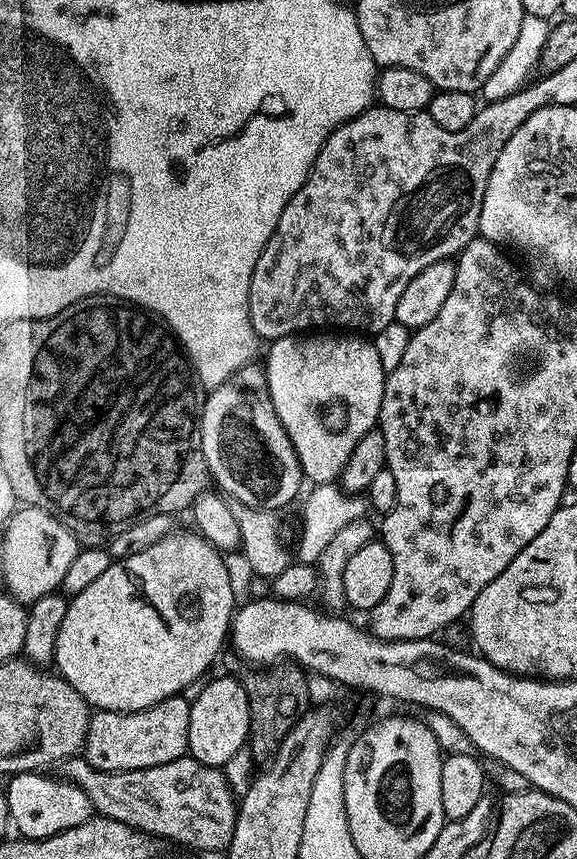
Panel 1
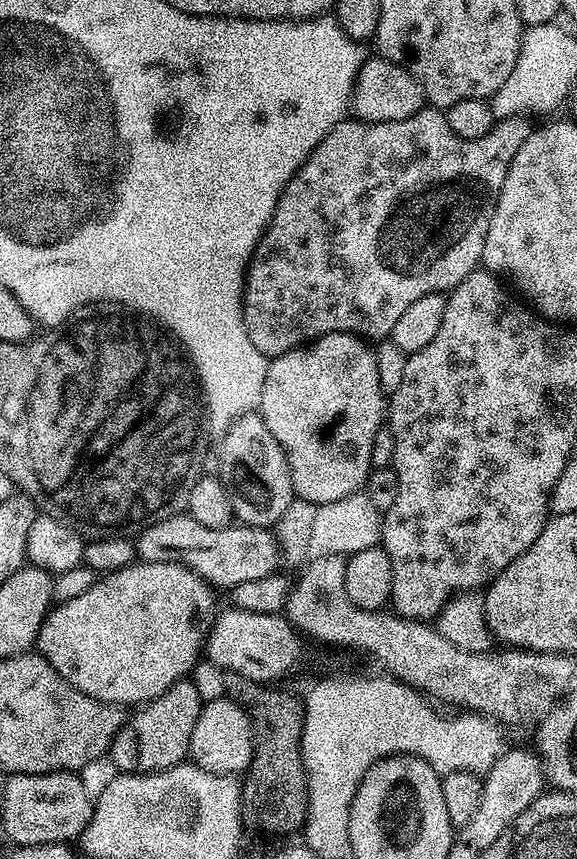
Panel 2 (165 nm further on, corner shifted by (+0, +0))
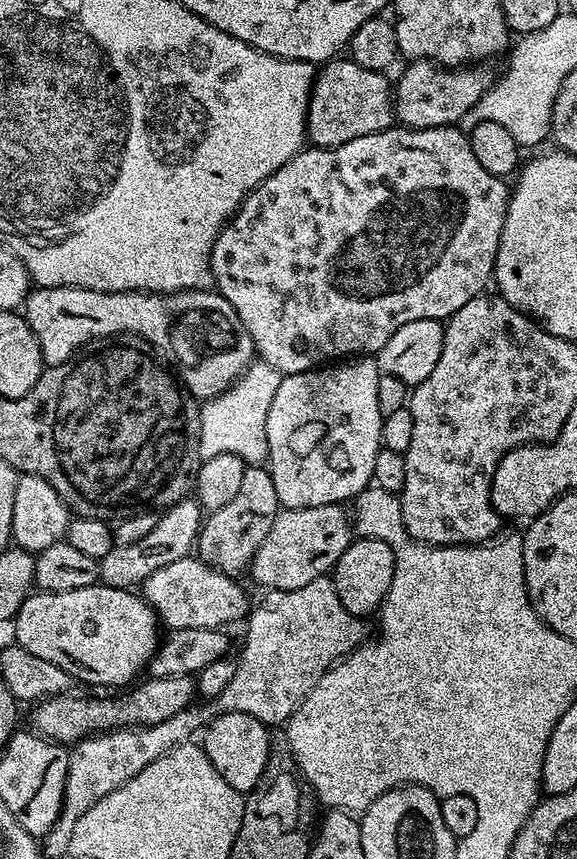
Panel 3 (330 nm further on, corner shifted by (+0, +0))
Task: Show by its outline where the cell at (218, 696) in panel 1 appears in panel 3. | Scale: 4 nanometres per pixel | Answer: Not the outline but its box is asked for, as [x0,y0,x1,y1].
[202,712,269,794]

